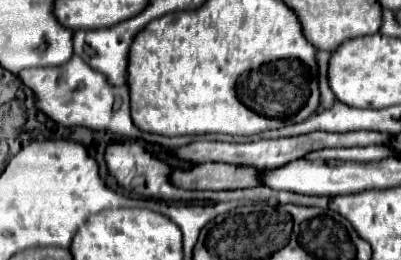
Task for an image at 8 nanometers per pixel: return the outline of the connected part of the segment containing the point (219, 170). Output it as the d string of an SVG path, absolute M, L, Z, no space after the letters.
M202 163L192 169L174 169L170 183L180 189L246 189L260 185L260 171L226 163Z

